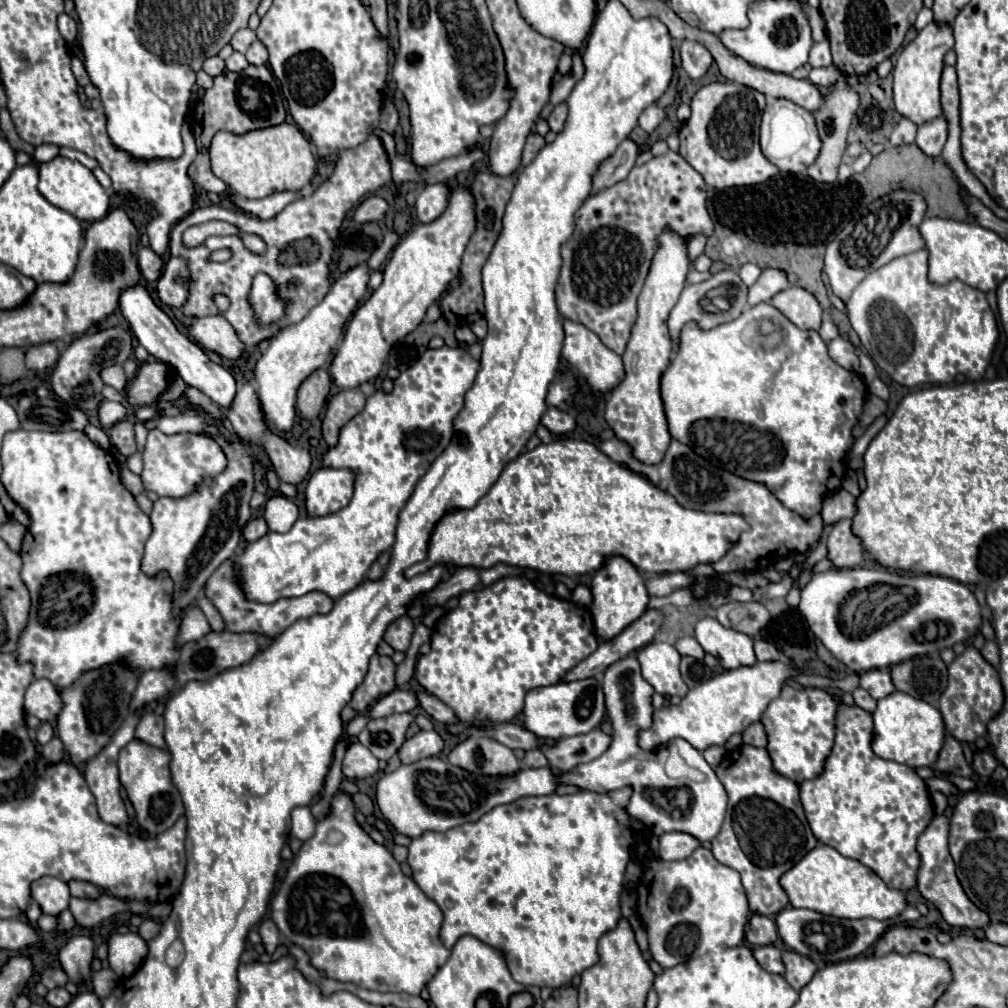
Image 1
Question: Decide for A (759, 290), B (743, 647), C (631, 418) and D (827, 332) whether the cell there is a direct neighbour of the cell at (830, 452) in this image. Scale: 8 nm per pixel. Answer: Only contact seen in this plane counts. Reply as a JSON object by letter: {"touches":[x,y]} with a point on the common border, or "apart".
{"A":{"touches":[758,303]},"B":"apart","C":{"touches":[661,396]},"D":{"touches":[821,336]}}

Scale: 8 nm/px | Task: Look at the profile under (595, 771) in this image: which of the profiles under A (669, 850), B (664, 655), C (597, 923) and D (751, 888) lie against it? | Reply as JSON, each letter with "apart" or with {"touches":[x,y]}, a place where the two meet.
{"A":{"touches":[684,832]},"B":{"touches":[642,675]},"C":{"touches":[625,806]},"D":{"touches":[727,801]}}

